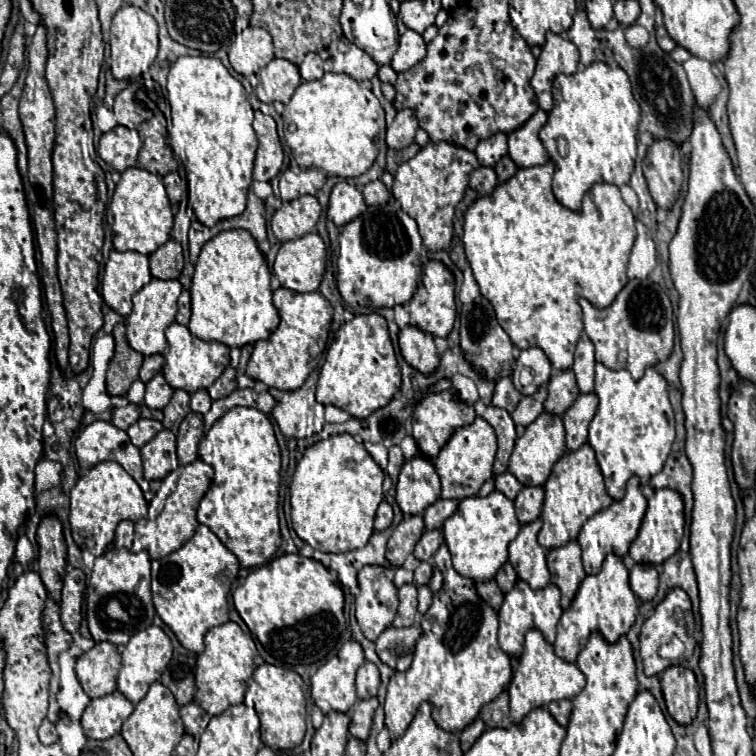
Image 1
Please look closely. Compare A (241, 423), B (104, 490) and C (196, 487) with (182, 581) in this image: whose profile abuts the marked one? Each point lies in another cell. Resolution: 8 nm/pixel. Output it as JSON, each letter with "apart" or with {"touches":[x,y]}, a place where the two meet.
{"A":{"touches":[222,542]},"B":"apart","C":{"touches":[179,547]}}

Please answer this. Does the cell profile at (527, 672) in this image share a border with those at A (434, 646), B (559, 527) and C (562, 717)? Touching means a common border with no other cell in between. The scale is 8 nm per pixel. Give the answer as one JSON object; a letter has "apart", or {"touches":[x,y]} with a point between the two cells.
{"A":{"touches":[511,678]},"B":"apart","C":{"touches":[558,700]}}

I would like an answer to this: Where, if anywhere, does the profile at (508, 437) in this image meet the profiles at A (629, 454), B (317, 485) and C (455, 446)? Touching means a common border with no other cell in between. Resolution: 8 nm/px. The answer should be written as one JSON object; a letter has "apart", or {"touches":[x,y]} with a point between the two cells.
{"A":"apart","B":"apart","C":{"touches":[496,441]}}

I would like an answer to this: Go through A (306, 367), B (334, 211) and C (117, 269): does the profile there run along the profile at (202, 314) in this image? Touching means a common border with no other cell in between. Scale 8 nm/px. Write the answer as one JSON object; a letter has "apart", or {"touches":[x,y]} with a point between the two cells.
{"A":{"touches":[276,326]},"B":"apart","C":"apart"}

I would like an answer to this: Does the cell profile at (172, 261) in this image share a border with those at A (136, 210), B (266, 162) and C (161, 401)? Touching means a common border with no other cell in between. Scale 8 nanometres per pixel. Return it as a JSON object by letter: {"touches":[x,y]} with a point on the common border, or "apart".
{"A":{"touches":[160,246]},"B":"apart","C":"apart"}

